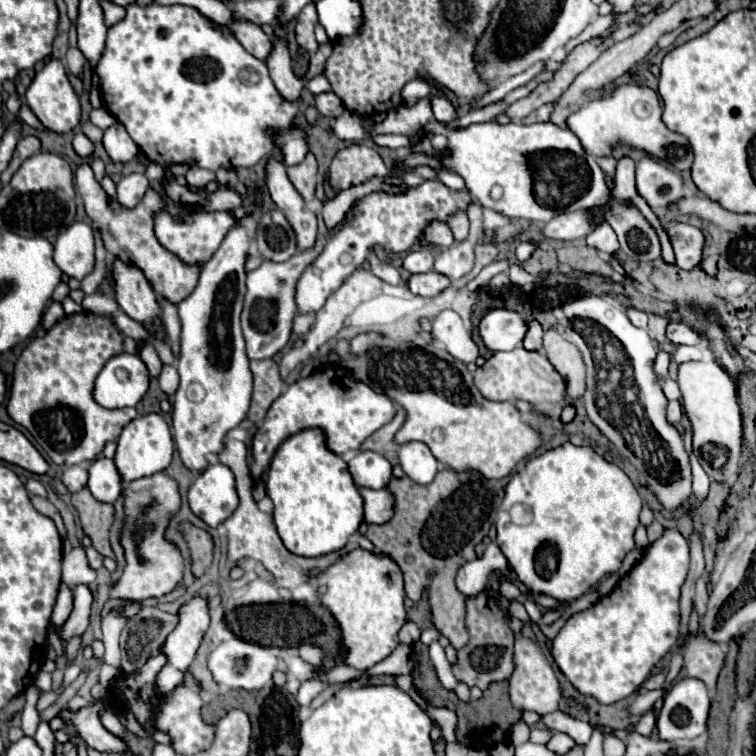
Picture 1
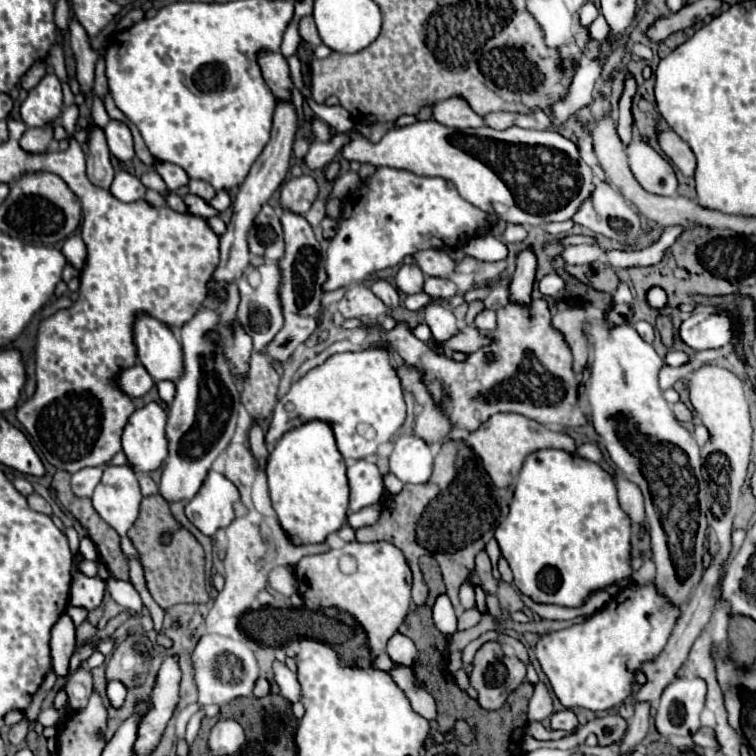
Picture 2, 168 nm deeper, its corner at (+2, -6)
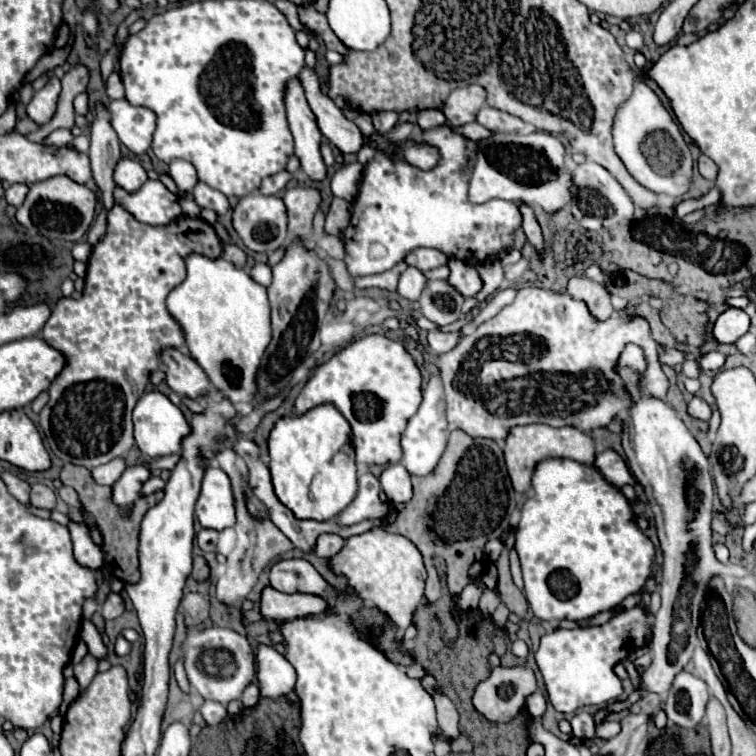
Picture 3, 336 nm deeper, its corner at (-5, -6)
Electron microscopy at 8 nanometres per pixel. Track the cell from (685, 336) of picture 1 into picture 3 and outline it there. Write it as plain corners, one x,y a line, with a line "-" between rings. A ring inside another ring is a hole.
729,307
715,321
711,335
717,343
735,343
741,335
747,333
747,329
749,329
749,315
743,309

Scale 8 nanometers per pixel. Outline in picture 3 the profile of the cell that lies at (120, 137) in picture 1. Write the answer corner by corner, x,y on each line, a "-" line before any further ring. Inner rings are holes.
127,99
111,101
111,125
119,135
121,143
135,155
143,155
153,137
155,115
145,107
133,107

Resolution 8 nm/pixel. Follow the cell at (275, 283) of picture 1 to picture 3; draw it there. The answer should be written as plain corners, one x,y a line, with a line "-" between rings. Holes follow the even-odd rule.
255,263
249,271
249,277
255,279
257,283
261,283
263,287
269,287
271,285
271,267
265,263

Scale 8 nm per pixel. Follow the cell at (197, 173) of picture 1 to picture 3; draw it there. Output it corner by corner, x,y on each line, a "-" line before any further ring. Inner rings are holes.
197,183
195,189
191,191
191,195
193,195
193,199
195,199
195,203
197,203
199,207
213,209
217,215
223,215
223,213
229,209
227,197
225,197
221,191
209,187
207,183

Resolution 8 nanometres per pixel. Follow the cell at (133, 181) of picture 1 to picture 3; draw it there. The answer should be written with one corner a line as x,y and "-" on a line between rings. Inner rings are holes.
121,159
115,171
115,183
125,189
127,193
135,193
141,189
141,185
147,181
145,169
133,161
133,159

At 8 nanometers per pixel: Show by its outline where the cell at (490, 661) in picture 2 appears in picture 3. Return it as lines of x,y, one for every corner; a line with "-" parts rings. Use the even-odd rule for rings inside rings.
499,665
499,667
493,667
491,675
477,685
475,695
473,695
473,705
489,721
511,721
521,711
521,707
525,705
525,699
535,689
537,689
535,673
527,665
525,667
503,667
503,665

